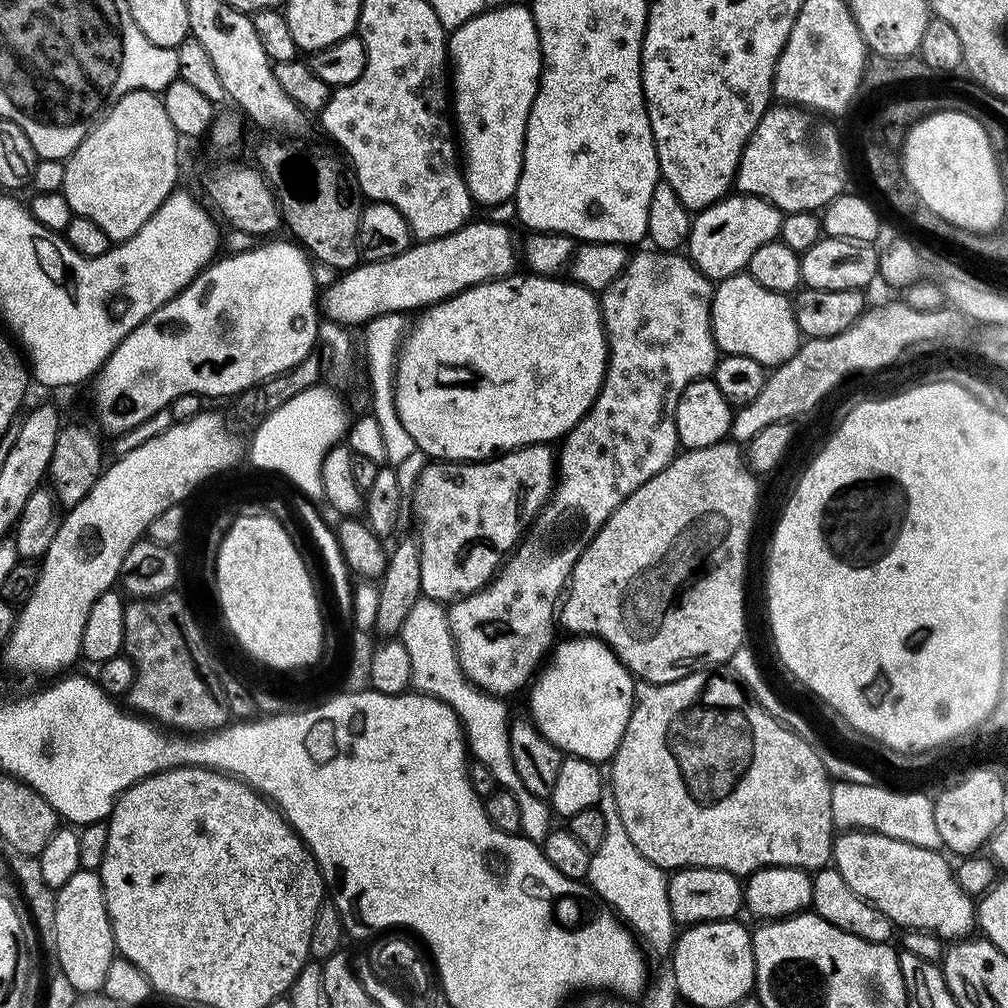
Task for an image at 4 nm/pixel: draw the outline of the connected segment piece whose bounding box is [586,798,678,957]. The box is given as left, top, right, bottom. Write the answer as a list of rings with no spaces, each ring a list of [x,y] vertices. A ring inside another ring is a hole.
[[[605,799],[602,807],[606,818],[606,842],[592,853],[587,883],[590,888],[592,883],[593,890],[645,945],[648,943],[658,955],[667,957],[678,935],[678,925],[670,910],[665,869],[654,866],[654,862],[638,854],[638,846],[630,842],[630,834],[626,834],[626,826],[622,826],[622,818],[618,818],[616,803],[612,799]]]

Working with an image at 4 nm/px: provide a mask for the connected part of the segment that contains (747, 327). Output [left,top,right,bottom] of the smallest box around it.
[712,274,802,370]

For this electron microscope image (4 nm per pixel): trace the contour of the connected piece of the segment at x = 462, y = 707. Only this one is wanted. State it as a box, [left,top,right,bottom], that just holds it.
[398,598,550,838]

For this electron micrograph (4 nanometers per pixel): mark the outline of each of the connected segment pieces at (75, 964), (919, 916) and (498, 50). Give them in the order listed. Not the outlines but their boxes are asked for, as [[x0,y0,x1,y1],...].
[[54,871,117,993],[832,830,977,942],[447,2,544,206]]

